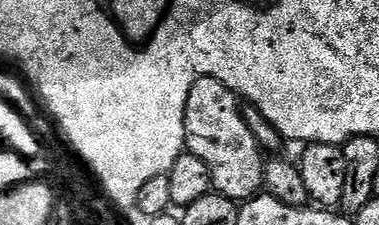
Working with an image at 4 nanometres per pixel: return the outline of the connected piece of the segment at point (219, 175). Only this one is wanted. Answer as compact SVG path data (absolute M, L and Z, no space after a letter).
M198 78L190 86L184 115L184 147L194 158L202 158L210 170L213 189L228 200L247 202L265 191L265 153L250 134L244 121L244 109L235 92L231 92L218 78Z

